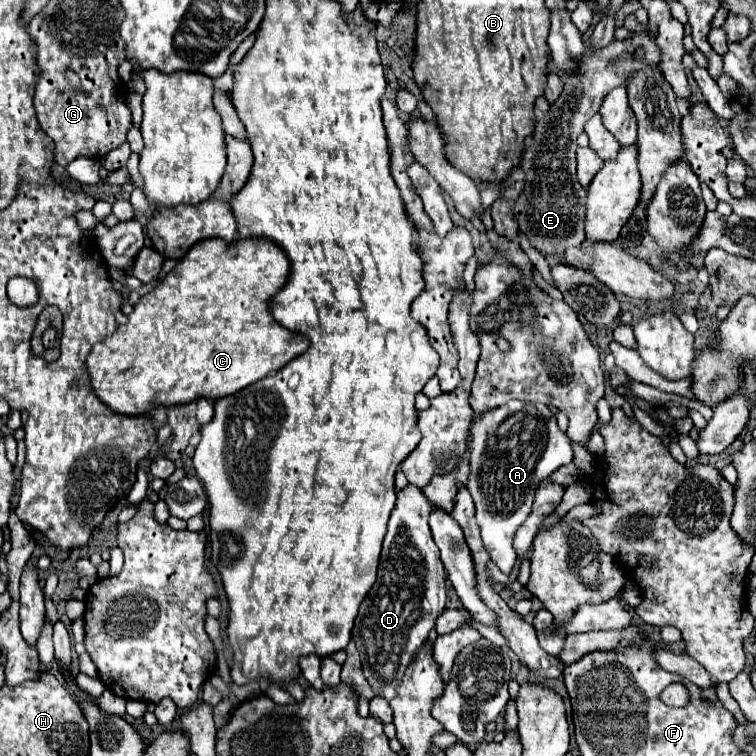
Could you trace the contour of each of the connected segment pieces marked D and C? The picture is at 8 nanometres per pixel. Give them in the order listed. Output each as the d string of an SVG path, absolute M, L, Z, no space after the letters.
M408 484L398 492L384 536L378 578L364 598L352 628L352 640L360 652L364 676L372 684L374 694L386 700L396 694L396 686L400 684L406 666L424 640L428 640L436 618L446 608L446 572L440 562L438 546L430 534L428 516L430 506L418 486Z
M222 238L198 242L174 270L134 306L128 322L92 348L86 364L96 396L120 414L140 416L158 404L188 404L198 398L218 400L278 372L310 346L306 336L280 326L268 306L270 298L286 284L288 272L290 262L284 250L268 238L240 238L230 244Z

